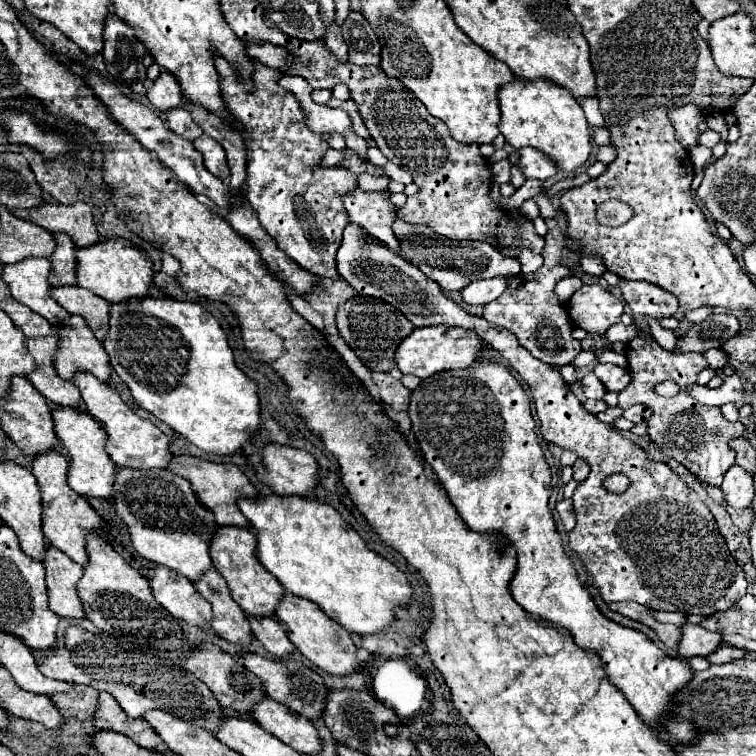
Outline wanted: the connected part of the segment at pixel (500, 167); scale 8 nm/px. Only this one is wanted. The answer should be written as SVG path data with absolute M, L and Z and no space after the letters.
M503 159L503 161L497 161L491 165L491 171L493 171L493 181L495 183L507 183L509 181L509 169L511 169L511 163L509 159Z

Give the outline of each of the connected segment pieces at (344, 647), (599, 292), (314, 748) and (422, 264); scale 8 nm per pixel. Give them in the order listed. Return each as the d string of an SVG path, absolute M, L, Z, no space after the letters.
M285 595L283 603L279 603L277 607L277 619L283 625L283 629L287 631L291 643L303 653L303 657L307 657L311 663L315 663L321 671L331 673L331 675L351 675L363 669L363 663L357 657L357 647L351 639L351 635L339 627L333 619L329 619L315 603L295 597L295 595Z
M583 285L567 303L567 313L575 327L597 335L619 323L623 311L623 301L599 285Z
M265 697L259 707L253 709L253 719L271 735L291 745L295 751L313 755L319 753L323 741L315 725L303 715L293 713L289 707Z
M395 217L393 221L395 237L399 239L399 251L401 255L417 265L427 277L437 281L447 291L461 291L469 283L477 279L497 277L497 275L519 275L519 259L503 257L497 247L491 247L485 241L451 241L437 237L427 225L411 225Z

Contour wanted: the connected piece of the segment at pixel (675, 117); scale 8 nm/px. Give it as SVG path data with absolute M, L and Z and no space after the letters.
M687 103L681 109L671 109L669 119L677 131L677 141L685 147L691 149L697 143L699 137L699 123L705 119L703 111L695 107L695 103Z

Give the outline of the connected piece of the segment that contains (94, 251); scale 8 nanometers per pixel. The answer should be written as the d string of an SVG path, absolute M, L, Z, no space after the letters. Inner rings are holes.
M105 239L93 247L77 249L77 283L109 303L143 299L153 283L153 261L127 239Z

